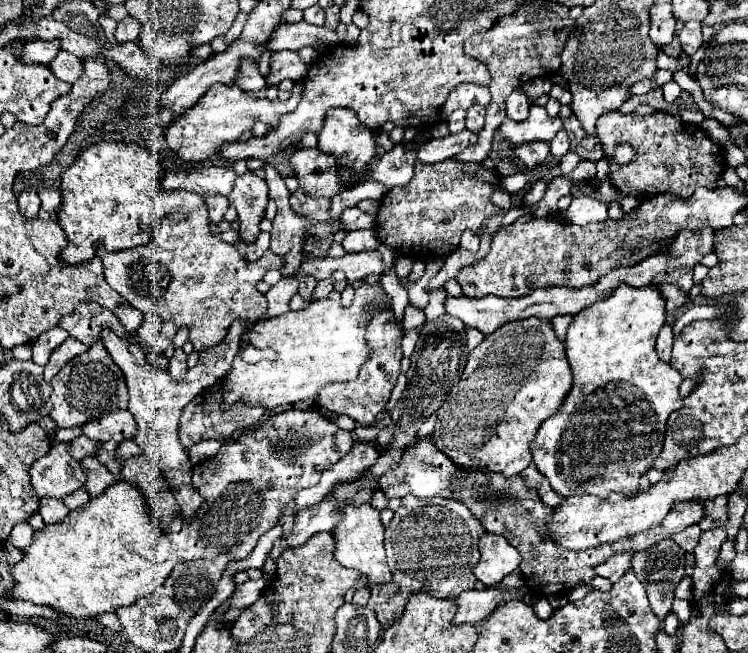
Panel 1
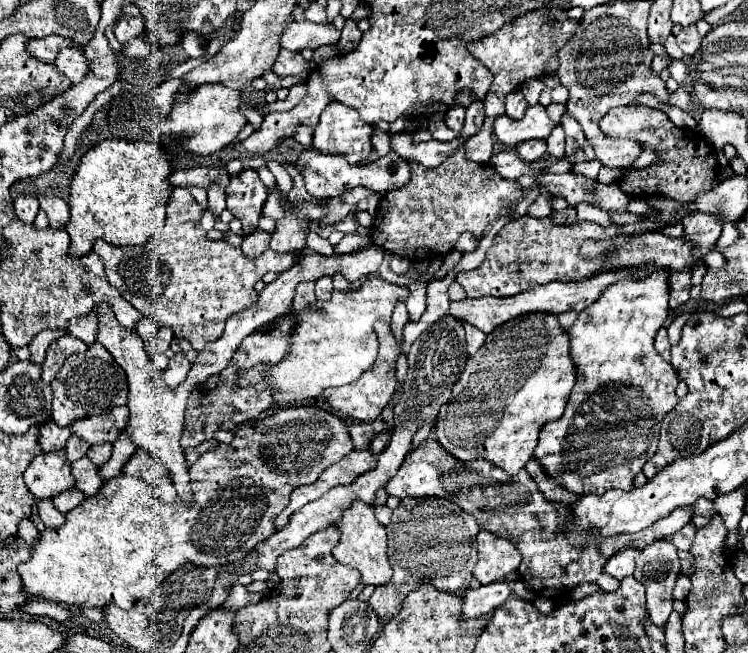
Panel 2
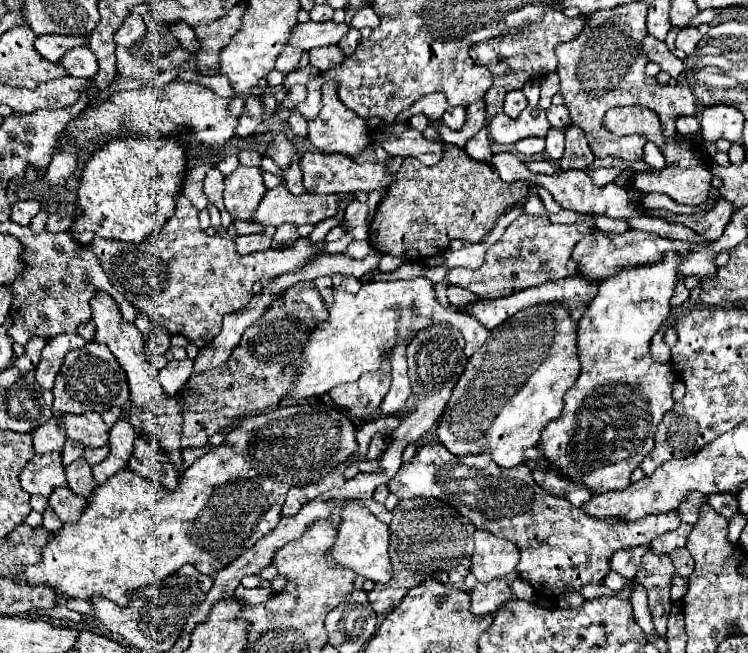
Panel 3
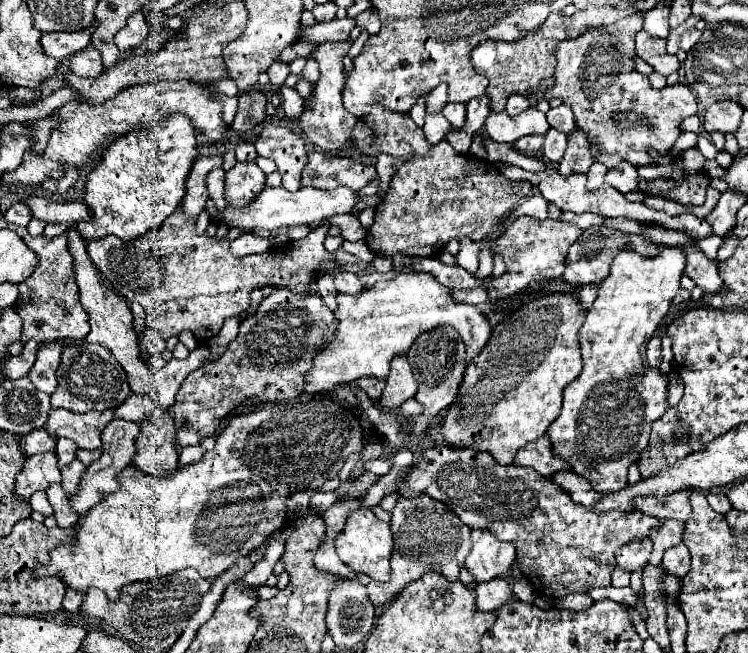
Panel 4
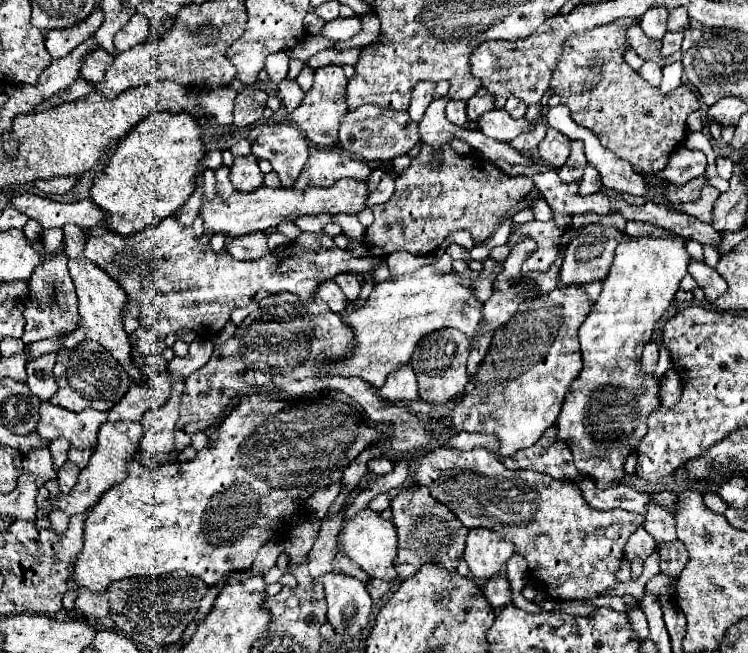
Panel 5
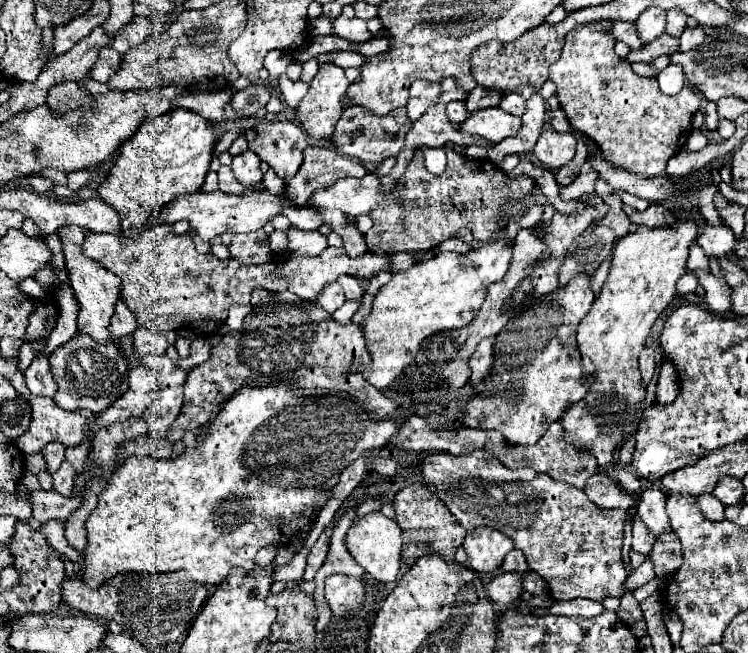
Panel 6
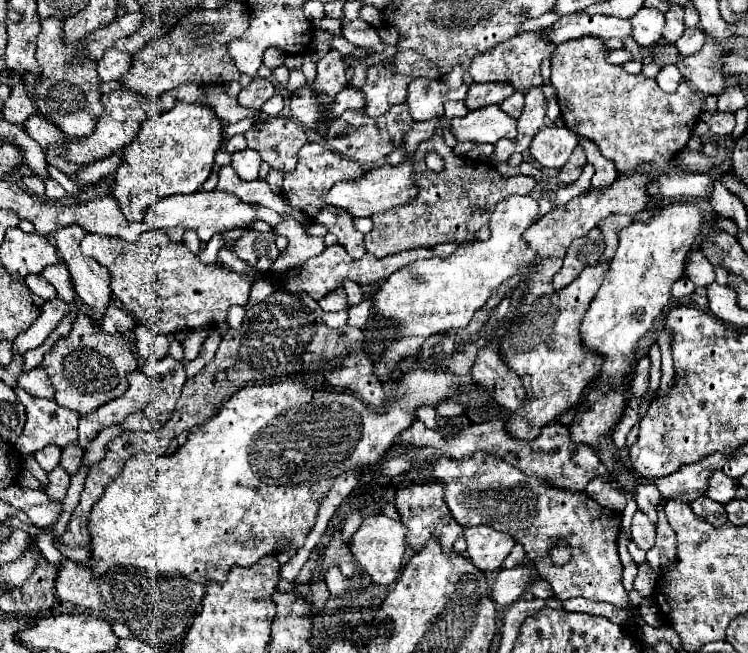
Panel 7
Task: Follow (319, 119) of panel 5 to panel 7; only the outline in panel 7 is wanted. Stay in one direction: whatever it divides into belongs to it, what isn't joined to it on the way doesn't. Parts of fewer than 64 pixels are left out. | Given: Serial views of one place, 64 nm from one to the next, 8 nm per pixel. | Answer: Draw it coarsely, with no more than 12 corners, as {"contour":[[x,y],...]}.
{"contour":[[338,50],[318,62],[316,88],[336,96],[346,88],[348,64]]}

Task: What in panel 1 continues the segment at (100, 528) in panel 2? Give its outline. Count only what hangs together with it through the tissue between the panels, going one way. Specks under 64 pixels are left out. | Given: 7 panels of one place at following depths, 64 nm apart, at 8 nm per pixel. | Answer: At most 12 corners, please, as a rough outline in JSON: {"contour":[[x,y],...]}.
{"contour":[[280,412],[194,466],[164,532],[118,480],[34,532],[12,596],[72,618],[246,558],[354,438]]}

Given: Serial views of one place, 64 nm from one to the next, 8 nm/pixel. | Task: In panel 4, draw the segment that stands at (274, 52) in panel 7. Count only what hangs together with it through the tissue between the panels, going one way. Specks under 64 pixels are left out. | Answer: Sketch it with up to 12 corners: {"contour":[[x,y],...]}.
{"contour":[[276,58],[268,68],[270,82],[282,86],[290,68],[284,60]]}

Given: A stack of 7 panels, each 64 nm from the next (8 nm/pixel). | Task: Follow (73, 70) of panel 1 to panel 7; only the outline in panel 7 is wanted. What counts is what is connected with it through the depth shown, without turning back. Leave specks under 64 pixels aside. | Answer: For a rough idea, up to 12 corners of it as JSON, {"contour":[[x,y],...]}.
{"contour":[[116,48],[98,62],[102,82],[120,80],[134,62],[134,54]]}

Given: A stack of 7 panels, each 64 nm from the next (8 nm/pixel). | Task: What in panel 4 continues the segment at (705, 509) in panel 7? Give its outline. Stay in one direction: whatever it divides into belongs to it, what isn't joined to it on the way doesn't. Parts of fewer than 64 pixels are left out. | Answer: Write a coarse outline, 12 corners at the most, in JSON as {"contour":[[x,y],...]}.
{"contour":[[708,494],[708,504],[718,514],[726,514],[732,508],[726,496]]}

